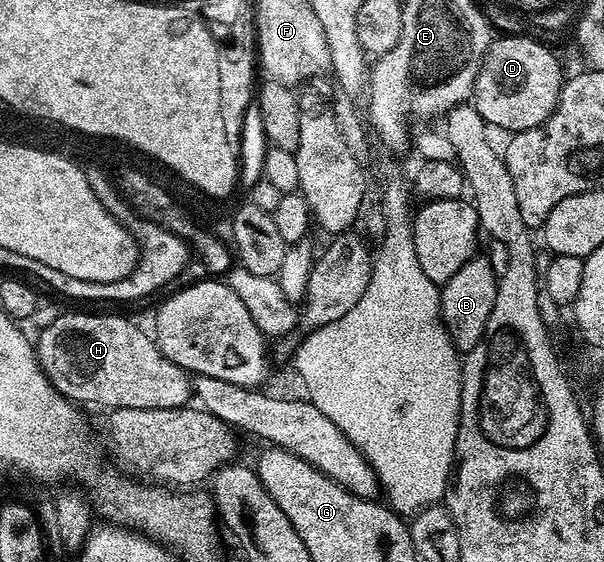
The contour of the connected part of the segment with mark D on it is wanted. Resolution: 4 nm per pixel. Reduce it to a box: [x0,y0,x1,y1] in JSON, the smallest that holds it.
[470,33,562,133]

